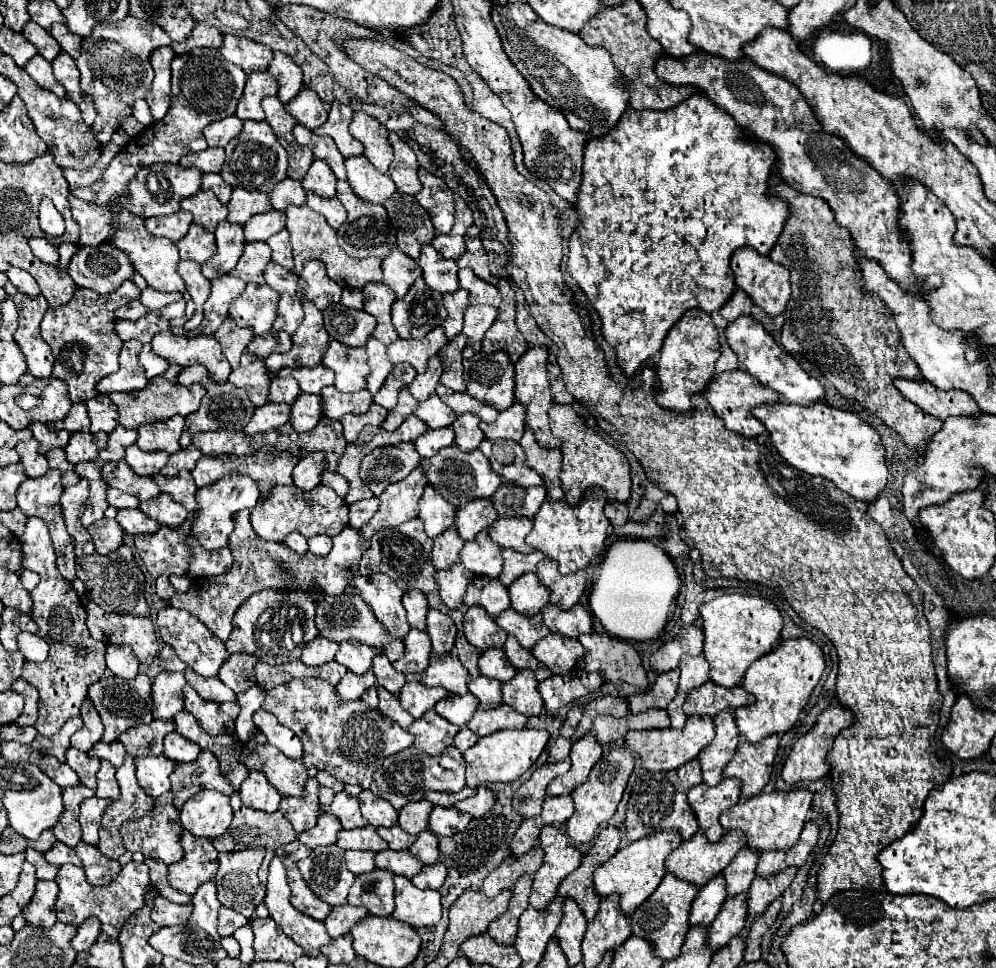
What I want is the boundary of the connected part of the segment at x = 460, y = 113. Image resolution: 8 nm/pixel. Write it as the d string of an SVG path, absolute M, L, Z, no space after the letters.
M349 39L343 43L343 51L363 69L379 75L389 85L411 97L417 105L437 115L443 121L445 131L457 139L461 147L469 149L509 227L509 275L525 293L529 311L539 329L559 347L557 363L561 367L567 391L595 417L597 425L605 433L609 433L617 443L625 445L637 457L651 481L677 497L685 535L701 551L705 575L713 579L735 577L771 589L781 589L795 613L805 623L823 631L835 645L839 655L835 693L839 703L851 709L853 724L841 731L827 755L833 793L837 797L835 805L839 813L839 829L817 875L817 897L827 901L835 891L845 889L879 891L883 883L877 853L913 829L911 825L921 819L927 793L941 781L949 779L953 769L951 759L937 759L933 753L939 707L943 699L937 691L929 625L923 615L923 591L905 573L899 557L889 547L883 529L867 515L867 505L863 501L841 493L841 489L837 489L831 481L825 481L825 477L809 477L807 473L793 469L793 465L789 465L777 451L759 445L755 439L747 439L725 429L723 421L713 413L711 405L701 395L693 399L693 407L685 413L659 407L653 401L657 381L653 369L637 371L631 377L631 385L615 383L607 375L603 351L593 339L589 315L573 301L571 289L565 285L561 275L559 263L563 253L557 211L551 207L549 197L541 189L517 173L507 131L501 129L501 125L491 123L479 113L467 109L463 93L453 77L417 63L389 43Z

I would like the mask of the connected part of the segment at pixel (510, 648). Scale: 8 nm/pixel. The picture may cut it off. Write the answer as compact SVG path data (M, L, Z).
M513 635L507 637L507 643L505 643L505 655L509 659L509 663L515 667L515 669L531 669L537 673L539 681L543 677L549 677L549 671L531 655L531 651L527 649L521 649L521 645L517 645L517 639Z

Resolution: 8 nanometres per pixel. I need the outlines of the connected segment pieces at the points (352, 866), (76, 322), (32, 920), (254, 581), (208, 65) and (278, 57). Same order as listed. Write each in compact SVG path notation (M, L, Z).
M345 851L347 869L349 869L351 873L355 873L355 875L373 871L373 869L375 869L373 857L375 857L373 851Z
M127 279L117 291L101 295L91 289L77 289L69 305L63 305L61 309L49 309L41 321L41 337L51 345L53 349L53 377L63 379L69 387L69 397L73 403L83 403L87 399L97 397L97 381L117 371L117 357L123 341L109 329L113 325L113 311L133 301L139 300L141 291L139 287Z
M37 881L37 891L29 905L21 911L27 925L33 927L51 927L55 917L55 899L57 899L57 883L55 881Z
M243 509L233 515L235 529L229 535L229 549L233 555L233 565L225 575L209 577L209 579L193 579L187 593L179 595L171 587L171 583L165 577L157 579L157 595L161 599L169 599L173 607L185 609L191 615L195 615L201 623L207 625L207 629L221 641L227 641L231 633L231 621L237 611L237 607L255 591L261 589L281 589L281 591L297 591L297 589L311 589L311 585L319 585L327 595L339 595L353 577L359 575L359 561L363 551L369 547L367 541L361 541L359 531L345 527L337 537L333 537L333 549L327 557L295 557L295 553L283 545L283 543L269 543L251 527L249 521L249 509Z
M193 49L191 53L175 57L171 69L173 69L171 77L173 89L171 89L169 113L161 121L149 125L141 135L133 137L129 145L111 161L105 175L89 187L75 189L73 191L75 197L93 203L107 203L113 195L125 193L125 187L129 185L131 177L141 167L149 167L155 163L179 163L183 155L207 149L209 145L203 137L205 125L235 113L247 75L243 73L241 67L225 61L217 49Z
M275 51L273 61L269 65L269 73L277 79L279 83L279 93L277 97L287 103L291 101L299 91L301 91L301 67L285 53Z

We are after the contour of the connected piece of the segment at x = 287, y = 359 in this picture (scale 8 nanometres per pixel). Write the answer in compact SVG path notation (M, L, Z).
M313 301L303 303L305 317L297 331L291 335L293 347L287 353L275 353L265 359L269 377L275 377L283 367L309 367L321 361L321 353L329 343L329 335L323 327L323 315Z

